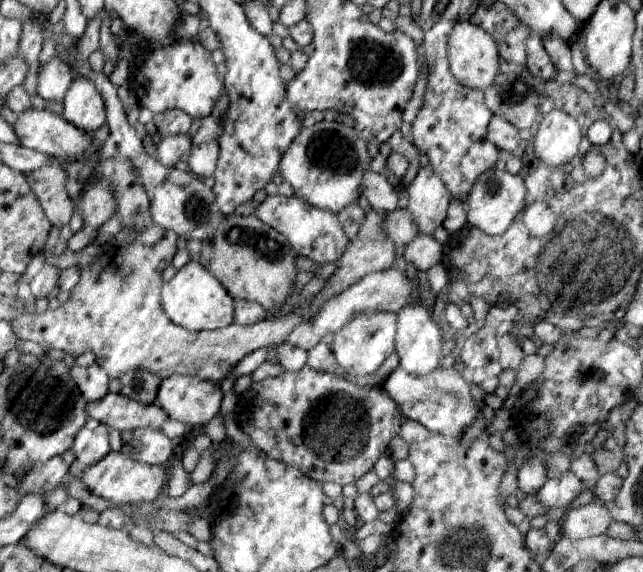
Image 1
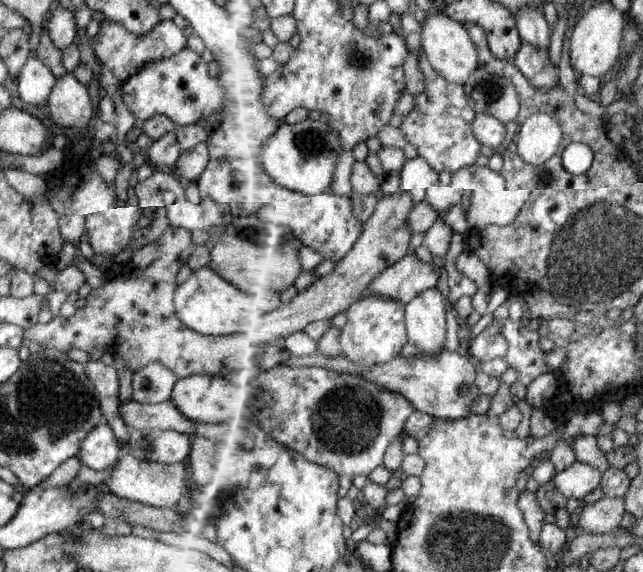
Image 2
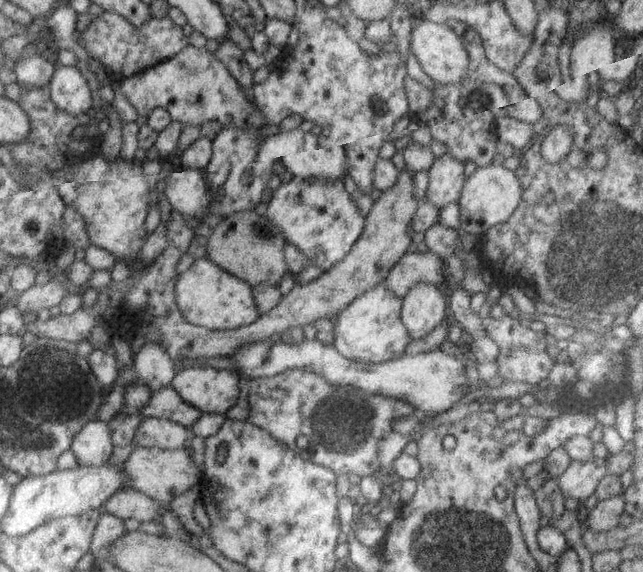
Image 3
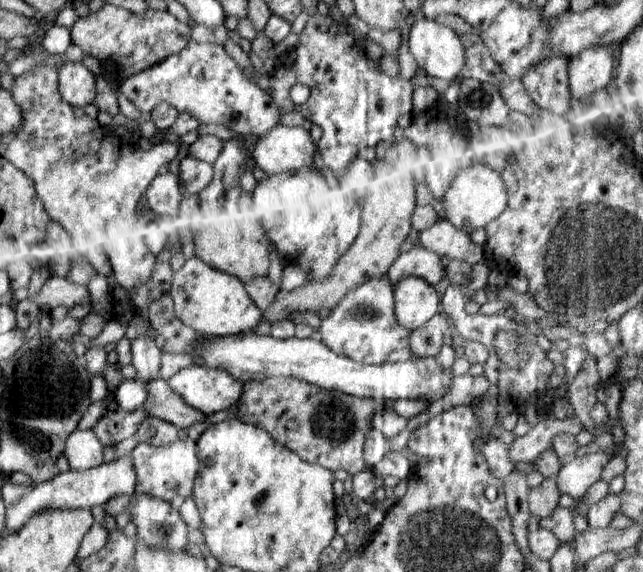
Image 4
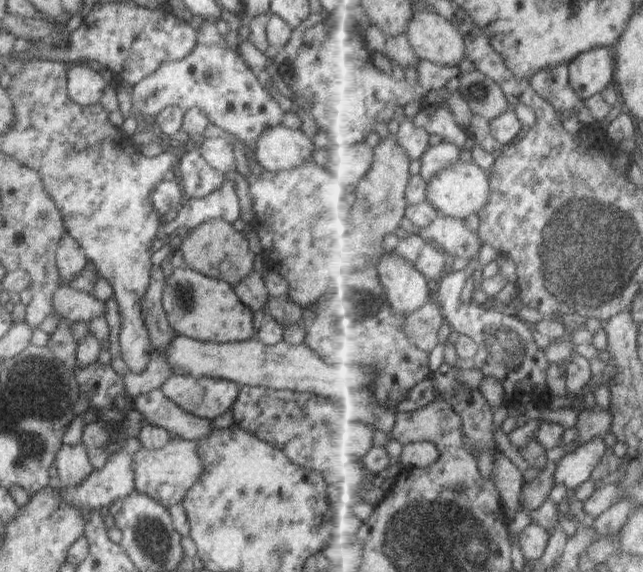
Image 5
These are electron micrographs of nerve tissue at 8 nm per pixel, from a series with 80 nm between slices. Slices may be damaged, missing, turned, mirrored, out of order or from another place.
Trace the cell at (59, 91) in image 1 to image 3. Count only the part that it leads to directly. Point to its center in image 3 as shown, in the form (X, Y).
(37, 71)

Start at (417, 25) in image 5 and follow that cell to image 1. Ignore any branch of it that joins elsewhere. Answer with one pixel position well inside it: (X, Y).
(473, 57)

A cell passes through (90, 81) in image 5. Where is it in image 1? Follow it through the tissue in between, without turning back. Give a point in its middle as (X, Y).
(83, 106)

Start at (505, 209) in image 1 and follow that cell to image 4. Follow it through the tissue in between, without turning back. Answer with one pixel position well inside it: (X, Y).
(477, 195)

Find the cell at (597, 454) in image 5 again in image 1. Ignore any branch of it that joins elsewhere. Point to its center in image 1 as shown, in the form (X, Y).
(560, 492)

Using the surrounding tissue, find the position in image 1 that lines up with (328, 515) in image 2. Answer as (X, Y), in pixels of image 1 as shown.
(314, 521)

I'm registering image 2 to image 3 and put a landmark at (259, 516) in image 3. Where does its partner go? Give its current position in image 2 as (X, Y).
(260, 513)

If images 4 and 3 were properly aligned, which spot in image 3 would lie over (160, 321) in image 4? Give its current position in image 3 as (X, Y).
(166, 320)

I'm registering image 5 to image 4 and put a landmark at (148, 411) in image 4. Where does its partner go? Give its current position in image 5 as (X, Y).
(141, 419)

